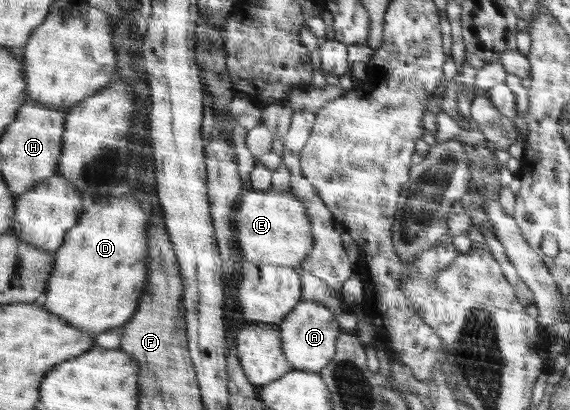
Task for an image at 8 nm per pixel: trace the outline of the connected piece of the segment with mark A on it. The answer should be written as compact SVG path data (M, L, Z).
M301 300L295 307L291 310L284 321L279 324L280 326L280 339L285 339L285 359L293 365L293 370L302 370L307 372L320 373L324 370L328 363L336 355L336 339L339 337L339 333L342 332L342 328L337 325L337 321L333 321L333 314L327 305L317 303L311 300Z

